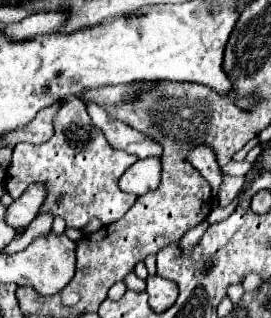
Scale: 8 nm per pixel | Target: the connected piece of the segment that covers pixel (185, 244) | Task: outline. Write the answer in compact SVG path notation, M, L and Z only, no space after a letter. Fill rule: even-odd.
M204 220L202 224L198 224L198 226L194 226L192 230L188 230L188 232L180 238L180 250L192 250L192 246L196 246L196 242L200 242L200 238L202 238L202 234L206 232L208 226L210 226L210 224Z

